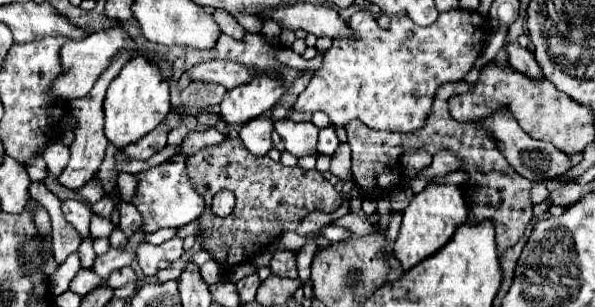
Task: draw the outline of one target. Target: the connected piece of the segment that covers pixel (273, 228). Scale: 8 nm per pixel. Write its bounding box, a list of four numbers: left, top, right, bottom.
[185,138,345,270]

